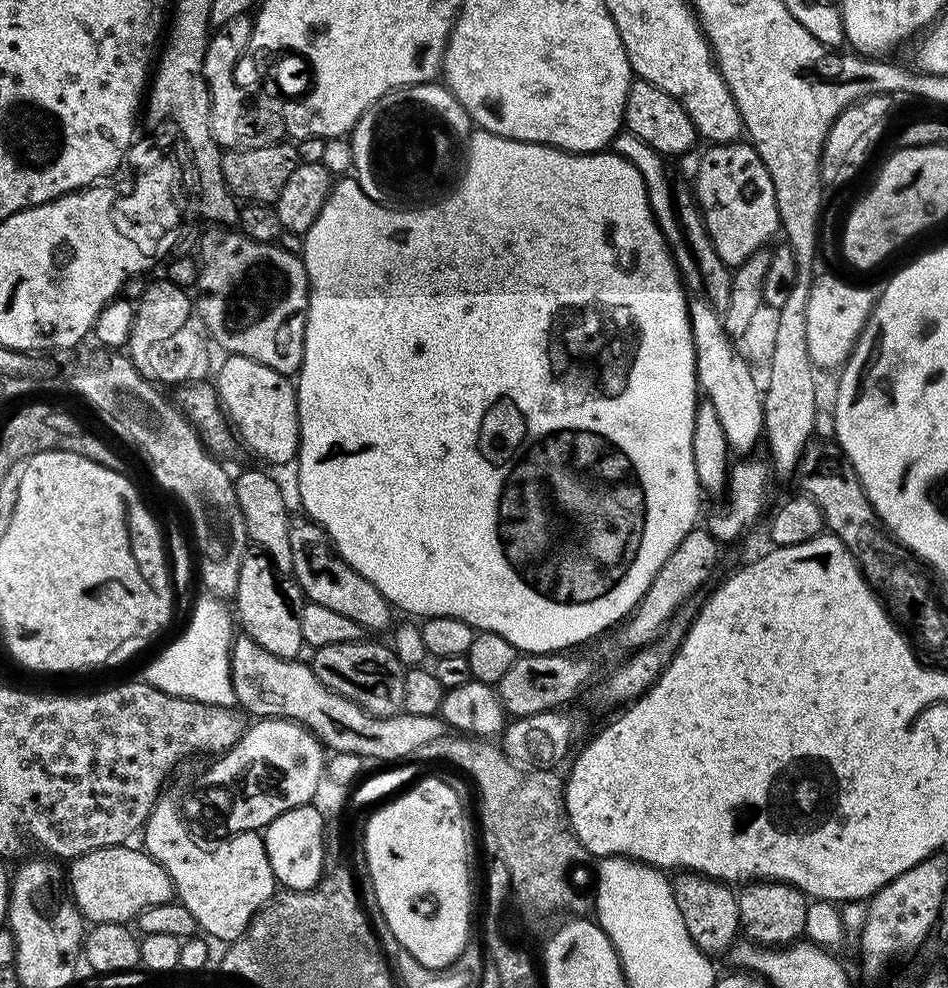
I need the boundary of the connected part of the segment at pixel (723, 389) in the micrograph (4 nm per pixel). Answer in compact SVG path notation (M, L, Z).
M704 298L689 299L688 301L688 321L692 327L692 341L696 351L696 382L699 391L703 393L707 400L714 406L718 414L718 422L722 422L722 431L726 434L726 442L729 449L736 454L748 454L756 443L761 443L764 435L764 398L754 386L751 378L751 368L747 361L736 352L733 337L728 335L728 329L721 313L715 311L708 301Z

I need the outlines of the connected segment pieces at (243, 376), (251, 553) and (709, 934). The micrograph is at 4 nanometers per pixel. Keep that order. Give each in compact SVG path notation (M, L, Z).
M231 354L223 358L220 369L216 368L214 372L214 387L239 443L243 447L245 444L258 459L268 464L291 465L300 451L295 383L278 370L270 370L270 366L262 366L262 362L254 362L254 358Z
M249 550L242 558L242 570L238 570L238 586L234 597L234 612L238 617L238 624L242 627L243 635L254 638L262 650L270 650L278 658L295 660L301 655L300 651L305 651L306 645L302 638L302 610L305 606L304 591L296 584L291 575L279 572L272 565L272 560L266 553L259 550Z
M681 871L671 877L674 902L678 902L678 910L682 910L682 922L686 922L686 930L690 930L690 938L702 950L705 956L716 958L716 955L727 953L736 943L740 932L738 918L737 893L731 892L729 885L722 880L713 880L710 876L702 876L699 872Z

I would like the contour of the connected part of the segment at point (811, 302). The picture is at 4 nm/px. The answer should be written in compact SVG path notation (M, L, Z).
M828 276L825 280L817 279L812 285L812 293L808 299L808 313L806 314L806 342L810 350L810 358L817 369L833 368L839 369L852 353L852 348L864 328L864 323L868 321L868 315L872 312L874 303L874 292L868 288L855 288L852 284L847 284L844 280L835 280Z

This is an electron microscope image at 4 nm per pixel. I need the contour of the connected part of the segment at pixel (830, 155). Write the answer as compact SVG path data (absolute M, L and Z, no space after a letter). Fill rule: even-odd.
M868 96L858 103L845 108L842 114L830 126L830 134L826 134L826 142L820 155L820 183L832 188L840 188L848 184L864 168L864 163L872 156L876 143L884 136L884 127L888 124L887 96Z

